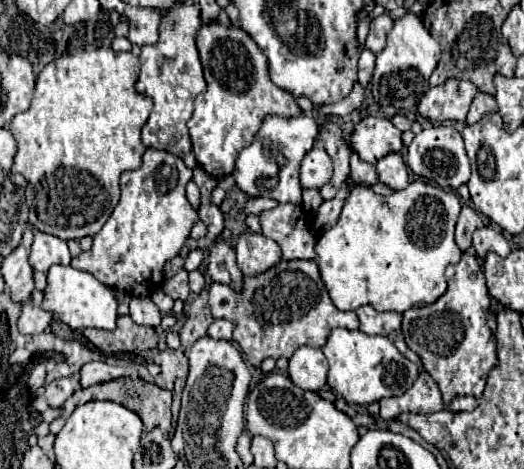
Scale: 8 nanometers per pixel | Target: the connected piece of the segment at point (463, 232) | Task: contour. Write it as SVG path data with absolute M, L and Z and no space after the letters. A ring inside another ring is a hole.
M464 205L455 227L455 241L458 243L458 247L462 251L466 251L472 245L472 233L483 226L480 215L472 207Z

